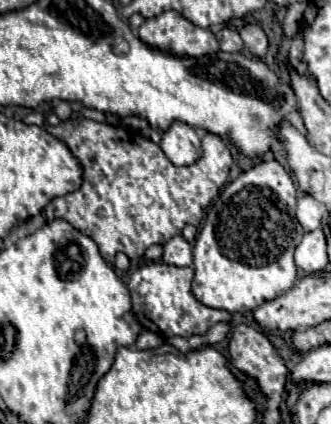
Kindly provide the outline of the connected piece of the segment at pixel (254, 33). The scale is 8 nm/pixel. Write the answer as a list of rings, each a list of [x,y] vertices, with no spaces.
[[[247,23],[245,27],[239,29],[239,35],[255,57],[263,59],[267,55],[267,35],[257,23]]]

